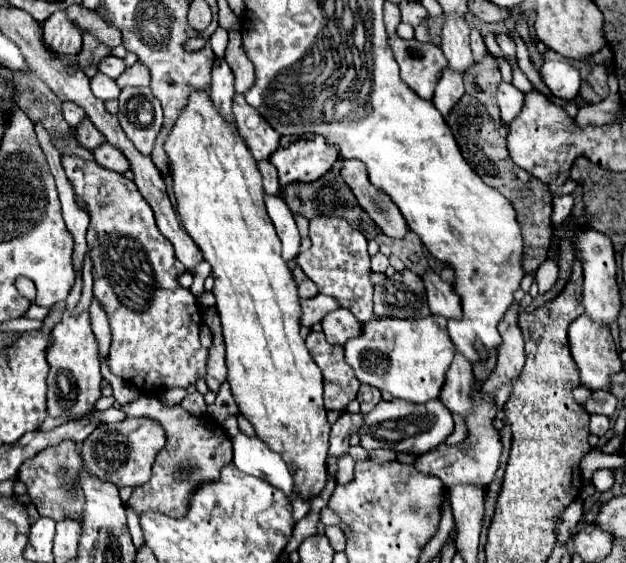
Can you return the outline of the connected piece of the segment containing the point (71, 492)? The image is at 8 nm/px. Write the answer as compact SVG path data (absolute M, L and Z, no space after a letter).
M63 442L51 448L45 448L35 458L21 464L17 476L27 486L27 496L37 506L41 516L53 518L55 522L71 516L75 522L83 522L83 490L79 488L79 472L81 472L81 456L75 442Z

